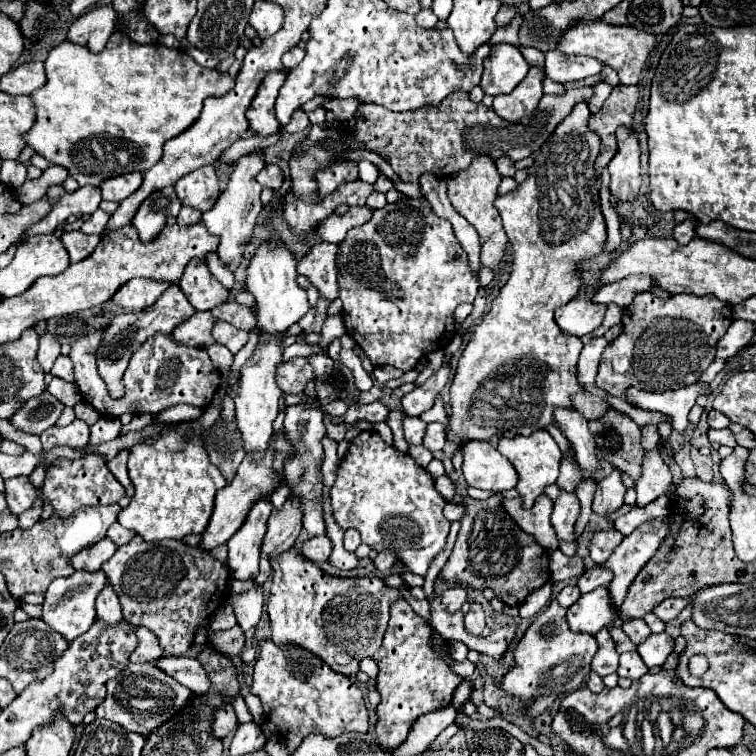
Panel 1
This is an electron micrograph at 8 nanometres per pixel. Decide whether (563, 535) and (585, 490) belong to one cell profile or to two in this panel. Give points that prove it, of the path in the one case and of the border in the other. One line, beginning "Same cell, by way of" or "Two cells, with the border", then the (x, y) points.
Two cells, with the border (574, 493), (577, 496), (581, 507), (580, 517), (578, 518), (575, 526), (575, 540)

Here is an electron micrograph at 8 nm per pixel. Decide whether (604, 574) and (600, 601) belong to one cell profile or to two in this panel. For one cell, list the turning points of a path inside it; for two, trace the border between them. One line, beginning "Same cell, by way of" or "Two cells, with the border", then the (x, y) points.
Two cells, with the border (581, 594), (592, 592), (592, 590), (595, 590), (600, 586), (608, 587)

